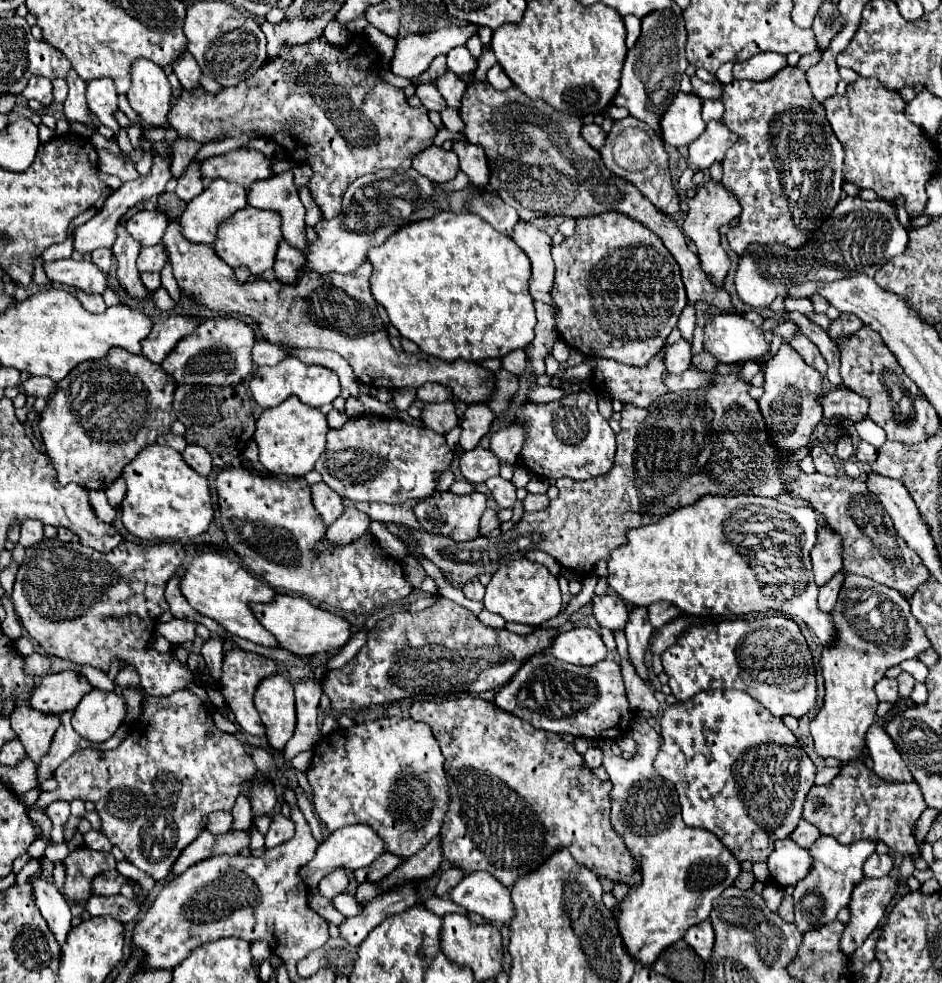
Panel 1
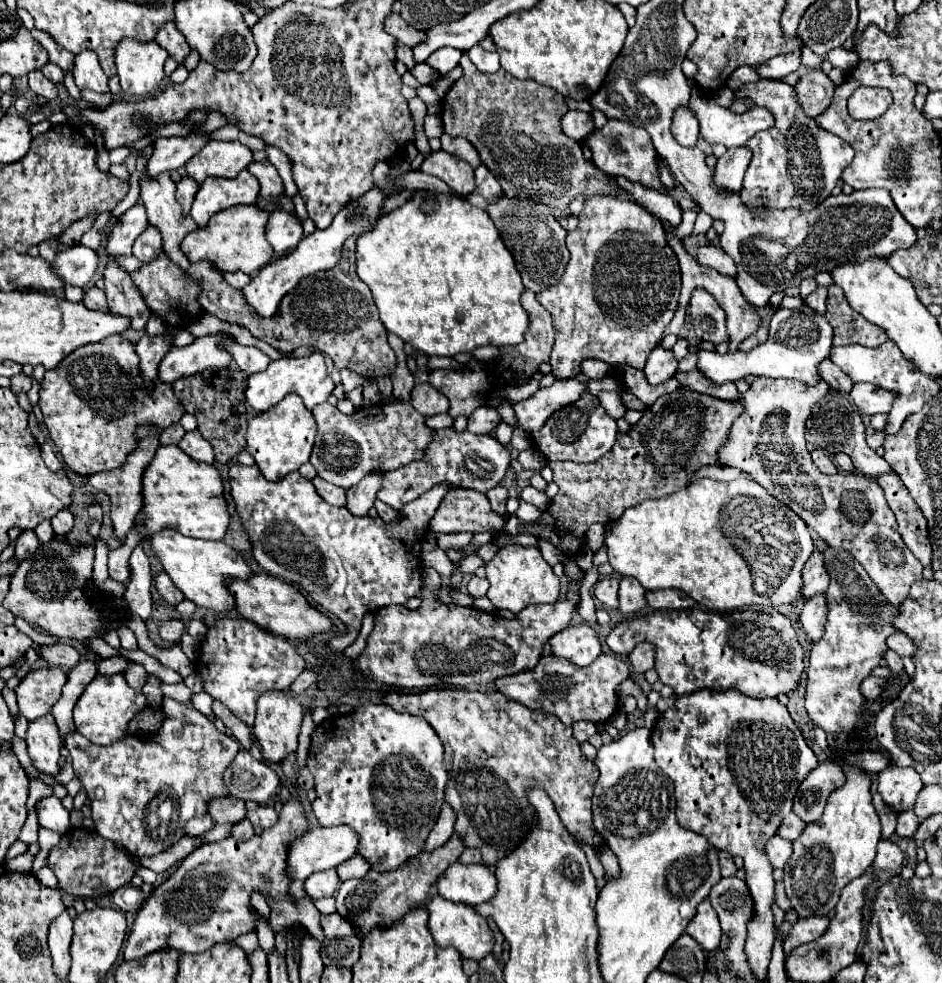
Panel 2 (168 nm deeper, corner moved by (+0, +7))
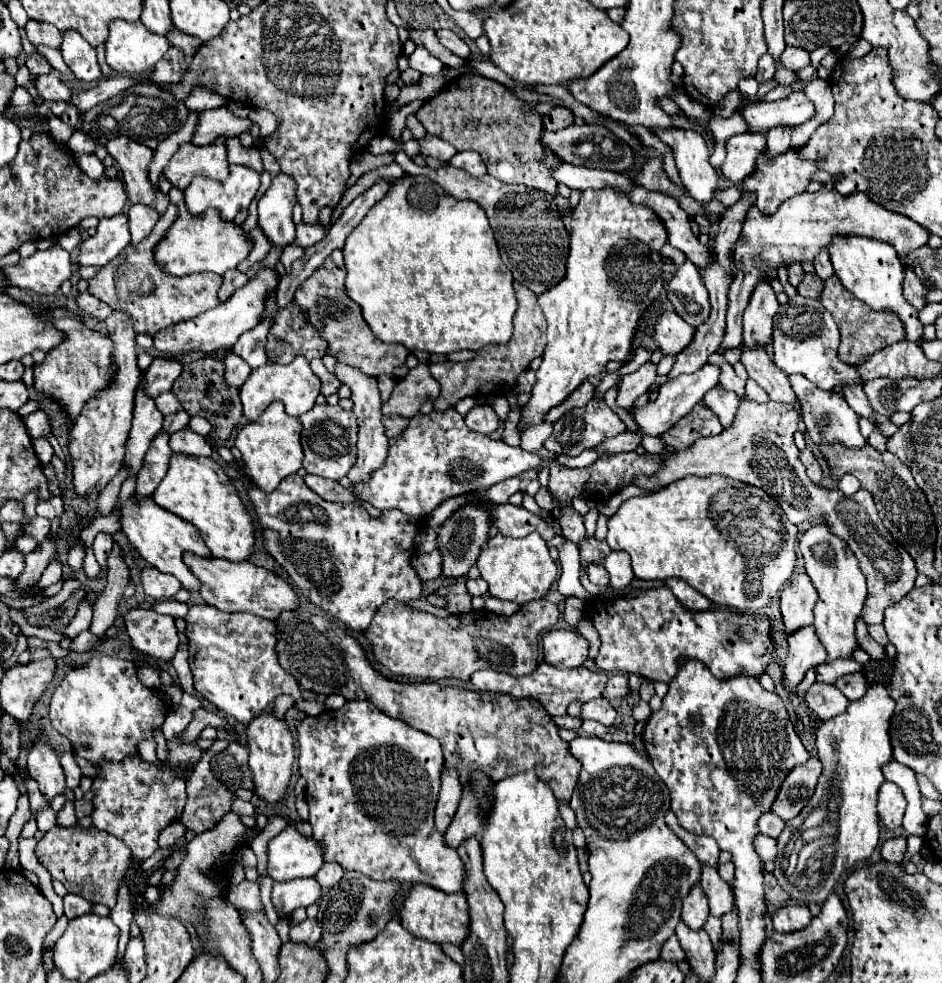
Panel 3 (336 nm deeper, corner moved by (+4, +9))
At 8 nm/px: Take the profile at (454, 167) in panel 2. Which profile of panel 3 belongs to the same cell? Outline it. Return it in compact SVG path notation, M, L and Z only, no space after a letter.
M403 140L398 142L396 162L410 175L427 175L429 179L437 181L449 195L457 199L475 201L489 217L491 229L495 233L501 259L507 269L513 273L513 279L527 285L537 295L555 287L567 271L567 253L569 253L569 233L561 221L557 211L555 197L543 193L539 189L527 189L523 185L505 185L491 175L471 177L467 171L455 169L451 165L431 169L415 164L402 149Z

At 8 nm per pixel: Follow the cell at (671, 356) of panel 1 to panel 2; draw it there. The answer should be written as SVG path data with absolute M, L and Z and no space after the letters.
M655 347L647 359L647 365L645 365L645 377L651 385L659 385L663 381L667 381L669 377L675 375L677 371L677 359L673 355L671 349L665 349L665 347Z

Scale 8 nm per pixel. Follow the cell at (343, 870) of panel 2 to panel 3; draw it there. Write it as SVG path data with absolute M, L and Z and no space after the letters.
M325 863L325 865L319 869L319 873L315 875L315 881L319 881L319 885L321 885L323 889L327 889L327 887L337 885L337 883L341 881L341 877L343 877L343 869L341 869L341 865Z

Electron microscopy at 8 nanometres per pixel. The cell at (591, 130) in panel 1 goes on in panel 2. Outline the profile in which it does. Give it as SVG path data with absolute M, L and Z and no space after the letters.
M567 111L563 117L563 131L577 141L583 141L595 129L591 113L585 111Z

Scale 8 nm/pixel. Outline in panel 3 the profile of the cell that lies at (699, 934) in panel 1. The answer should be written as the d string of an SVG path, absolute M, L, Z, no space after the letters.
M693 885L691 893L687 893L687 897L683 899L683 911L681 911L681 919L691 927L691 929L701 929L705 925L709 917L709 905L707 905L707 897L701 889L701 885Z

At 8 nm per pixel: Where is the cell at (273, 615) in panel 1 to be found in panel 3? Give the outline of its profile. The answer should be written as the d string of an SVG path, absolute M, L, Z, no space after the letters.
M185 553L183 561L191 569L191 573L199 579L199 595L207 605L213 605L221 611L235 613L235 611L245 611L253 613L265 619L275 619L281 611L291 611L297 609L299 601L297 595L293 593L293 587L285 583L279 575L257 567L253 563L233 563L227 559L215 559L215 557L199 557L193 553Z

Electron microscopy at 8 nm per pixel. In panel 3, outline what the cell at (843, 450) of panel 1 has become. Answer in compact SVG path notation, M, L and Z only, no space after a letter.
M845 475L841 481L839 481L839 485L837 485L837 489L839 491L843 491L843 495L853 495L853 493L857 493L859 491L859 481L853 477L853 475Z

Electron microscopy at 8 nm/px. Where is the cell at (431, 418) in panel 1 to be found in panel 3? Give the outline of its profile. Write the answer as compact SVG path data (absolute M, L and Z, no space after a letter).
M419 363L395 385L391 397L383 403L383 415L401 415L411 419L419 413L425 401L435 401L439 397L439 383L431 377L429 365Z

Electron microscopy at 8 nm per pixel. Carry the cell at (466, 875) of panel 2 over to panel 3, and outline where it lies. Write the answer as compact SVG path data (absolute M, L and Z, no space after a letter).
M357 699L345 701L345 705L337 711L327 709L317 717L303 717L301 721L297 721L295 729L297 729L297 739L299 739L299 757L297 757L299 773L307 781L305 801L309 805L309 823L313 827L313 837L323 845L323 859L327 863L339 863L343 867L343 871L359 871L359 873L363 873L371 879L379 879L379 881L425 883L425 885L443 889L445 893L463 893L463 879L465 879L463 861L459 859L457 851L445 843L445 837L435 829L435 821L433 821L433 811L435 811L439 785L441 785L439 775L441 775L441 767L443 767L443 751L435 737L431 737L419 729L413 729L411 725L407 725L399 719L385 715L371 701L357 701Z

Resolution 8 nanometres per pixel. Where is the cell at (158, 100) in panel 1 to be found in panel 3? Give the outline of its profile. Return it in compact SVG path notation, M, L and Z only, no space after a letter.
M111 21L109 25L109 37L105 41L107 47L107 63L111 69L119 75L129 75L129 77L139 77L145 75L153 69L153 65L165 55L169 49L169 41L163 35L155 35L147 31L147 27L141 21Z

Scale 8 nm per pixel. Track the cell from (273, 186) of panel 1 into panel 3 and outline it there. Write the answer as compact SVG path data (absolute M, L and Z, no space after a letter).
M239 137L227 139L227 161L235 163L235 165L247 165L247 167L255 169L257 173L263 171L259 151L255 147L243 147Z

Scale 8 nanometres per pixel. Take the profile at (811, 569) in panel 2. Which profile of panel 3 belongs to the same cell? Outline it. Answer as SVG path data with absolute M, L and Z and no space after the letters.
M807 573L795 575L787 583L787 589L781 591L781 615L783 615L785 635L791 635L801 627L813 625L815 601L817 601L817 593Z

